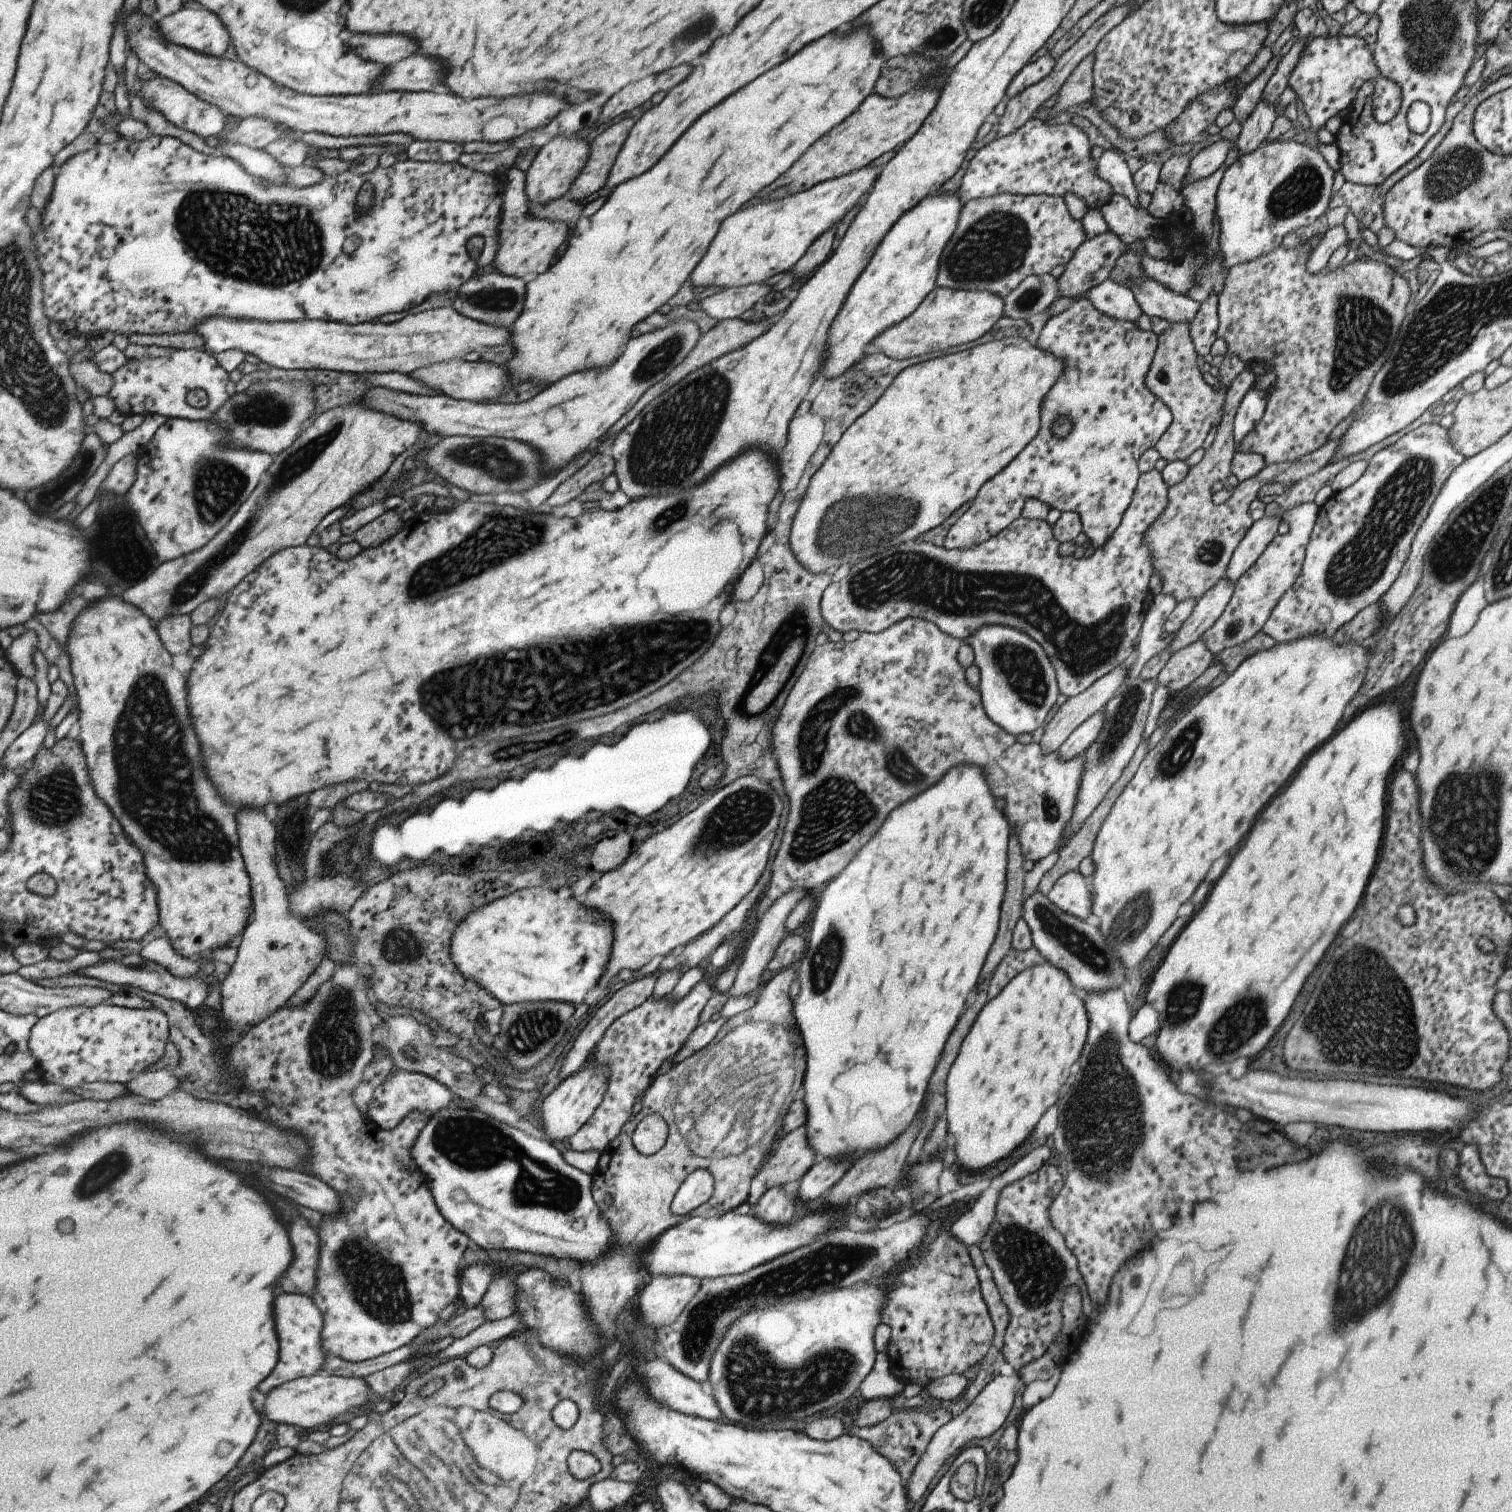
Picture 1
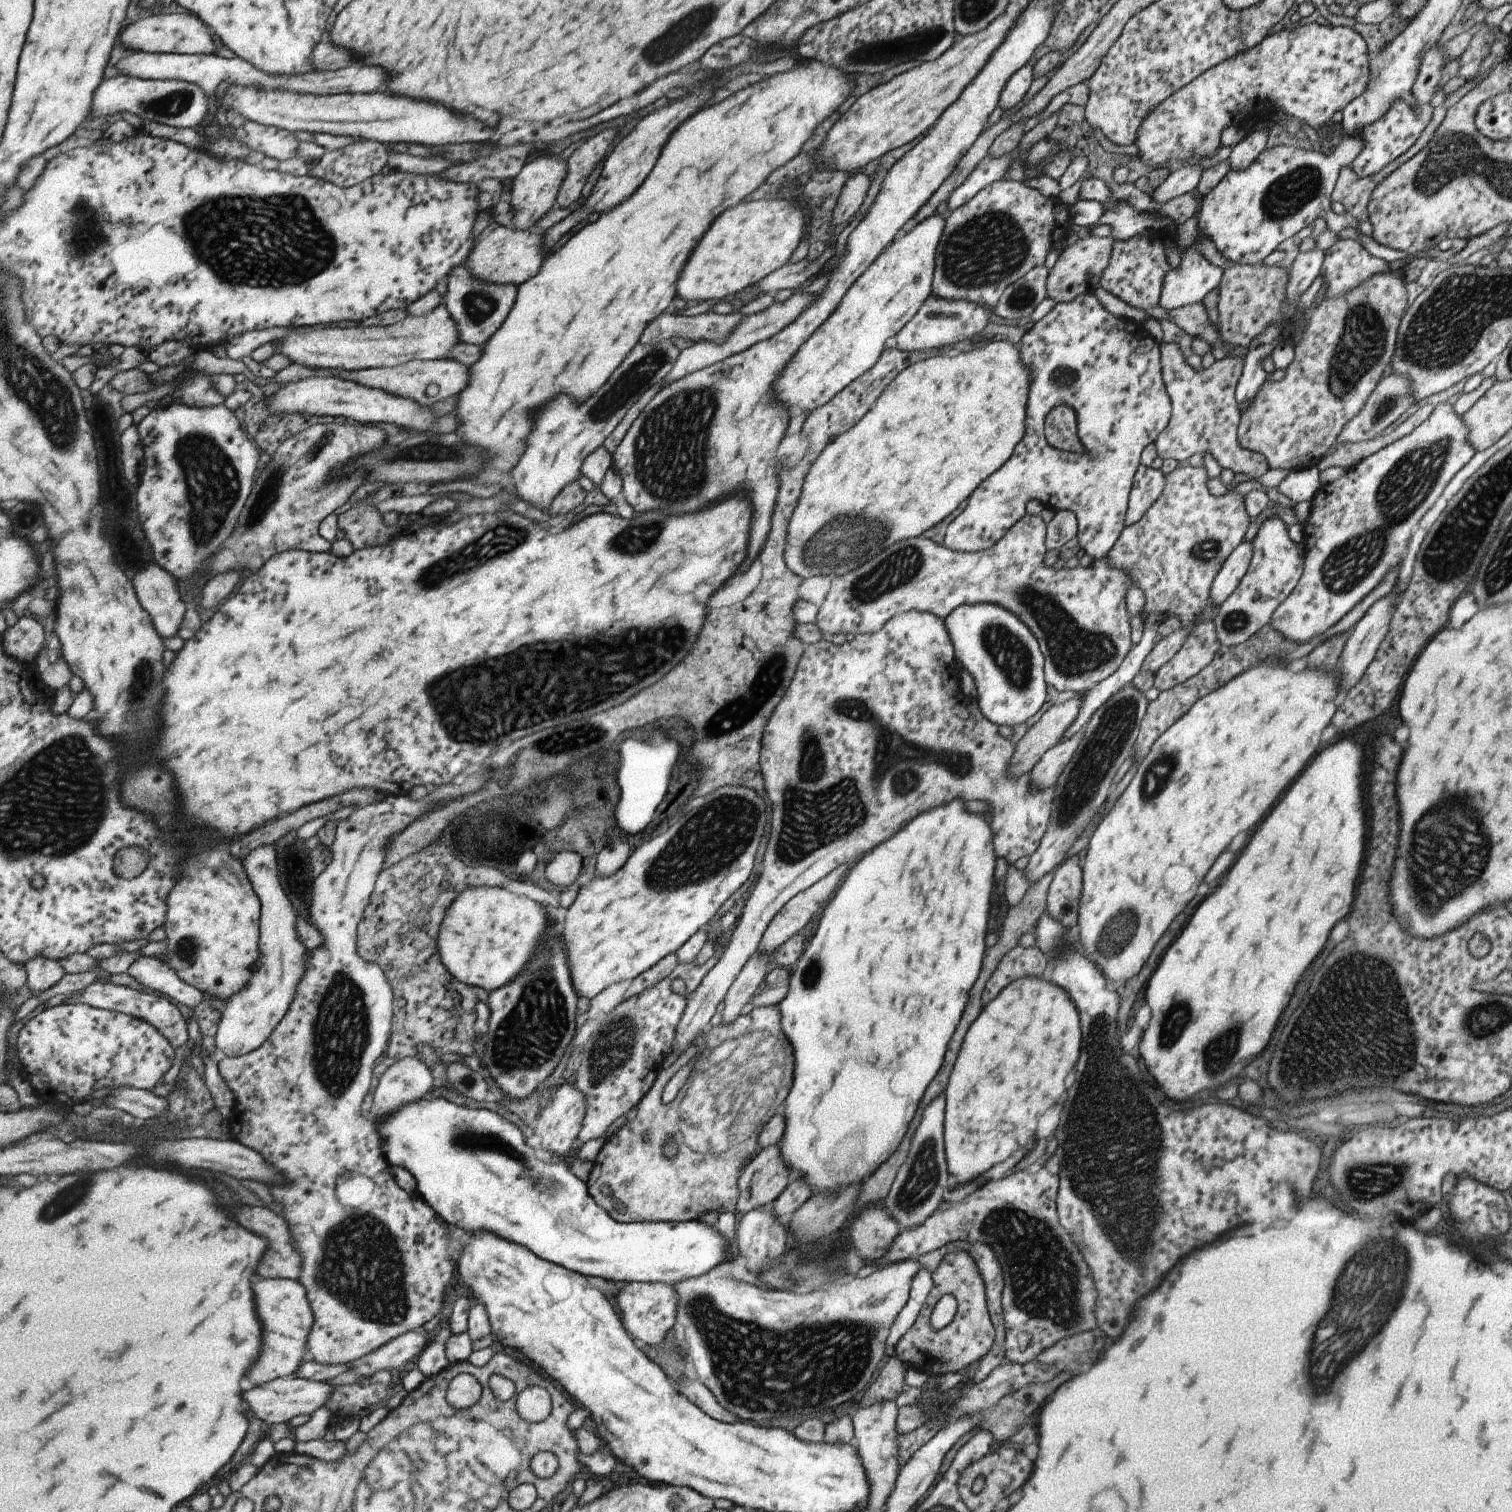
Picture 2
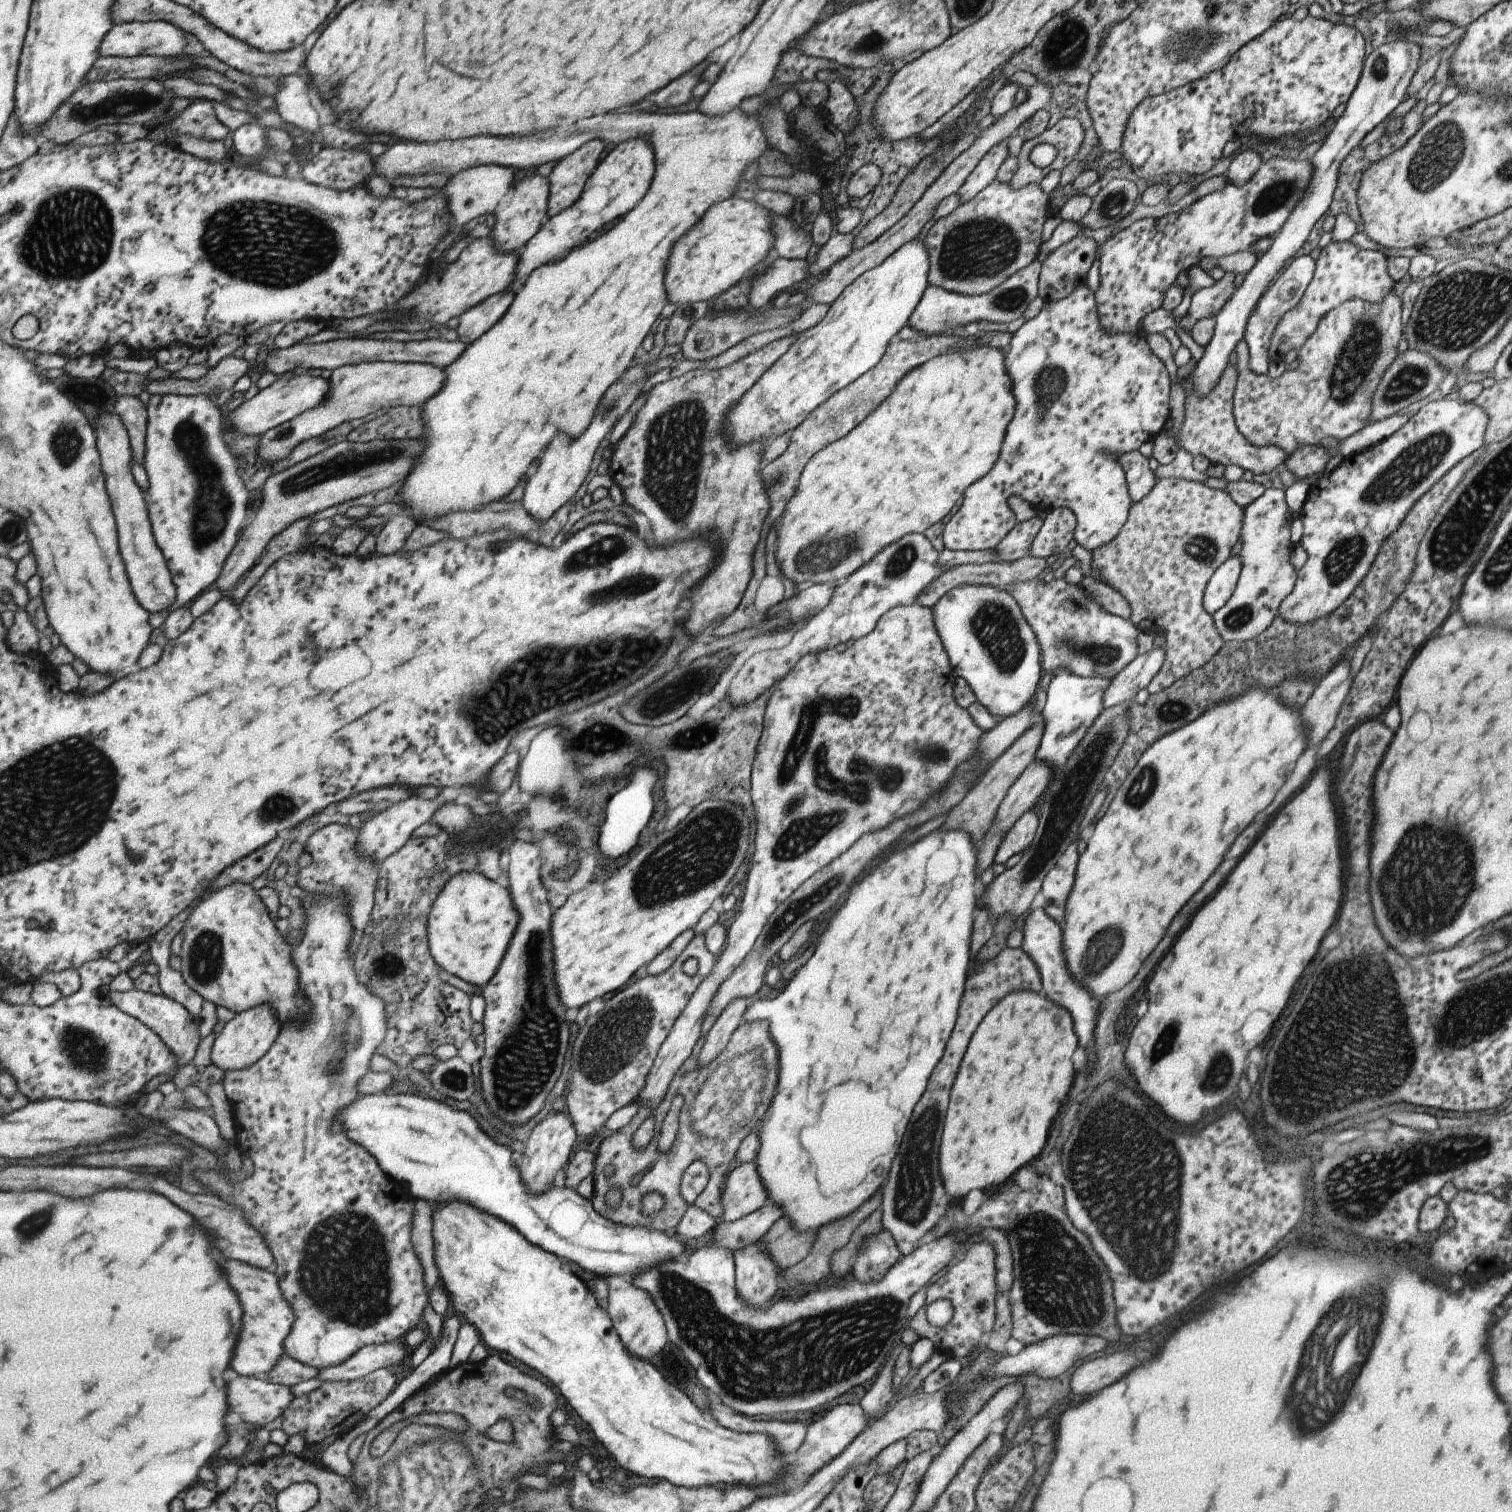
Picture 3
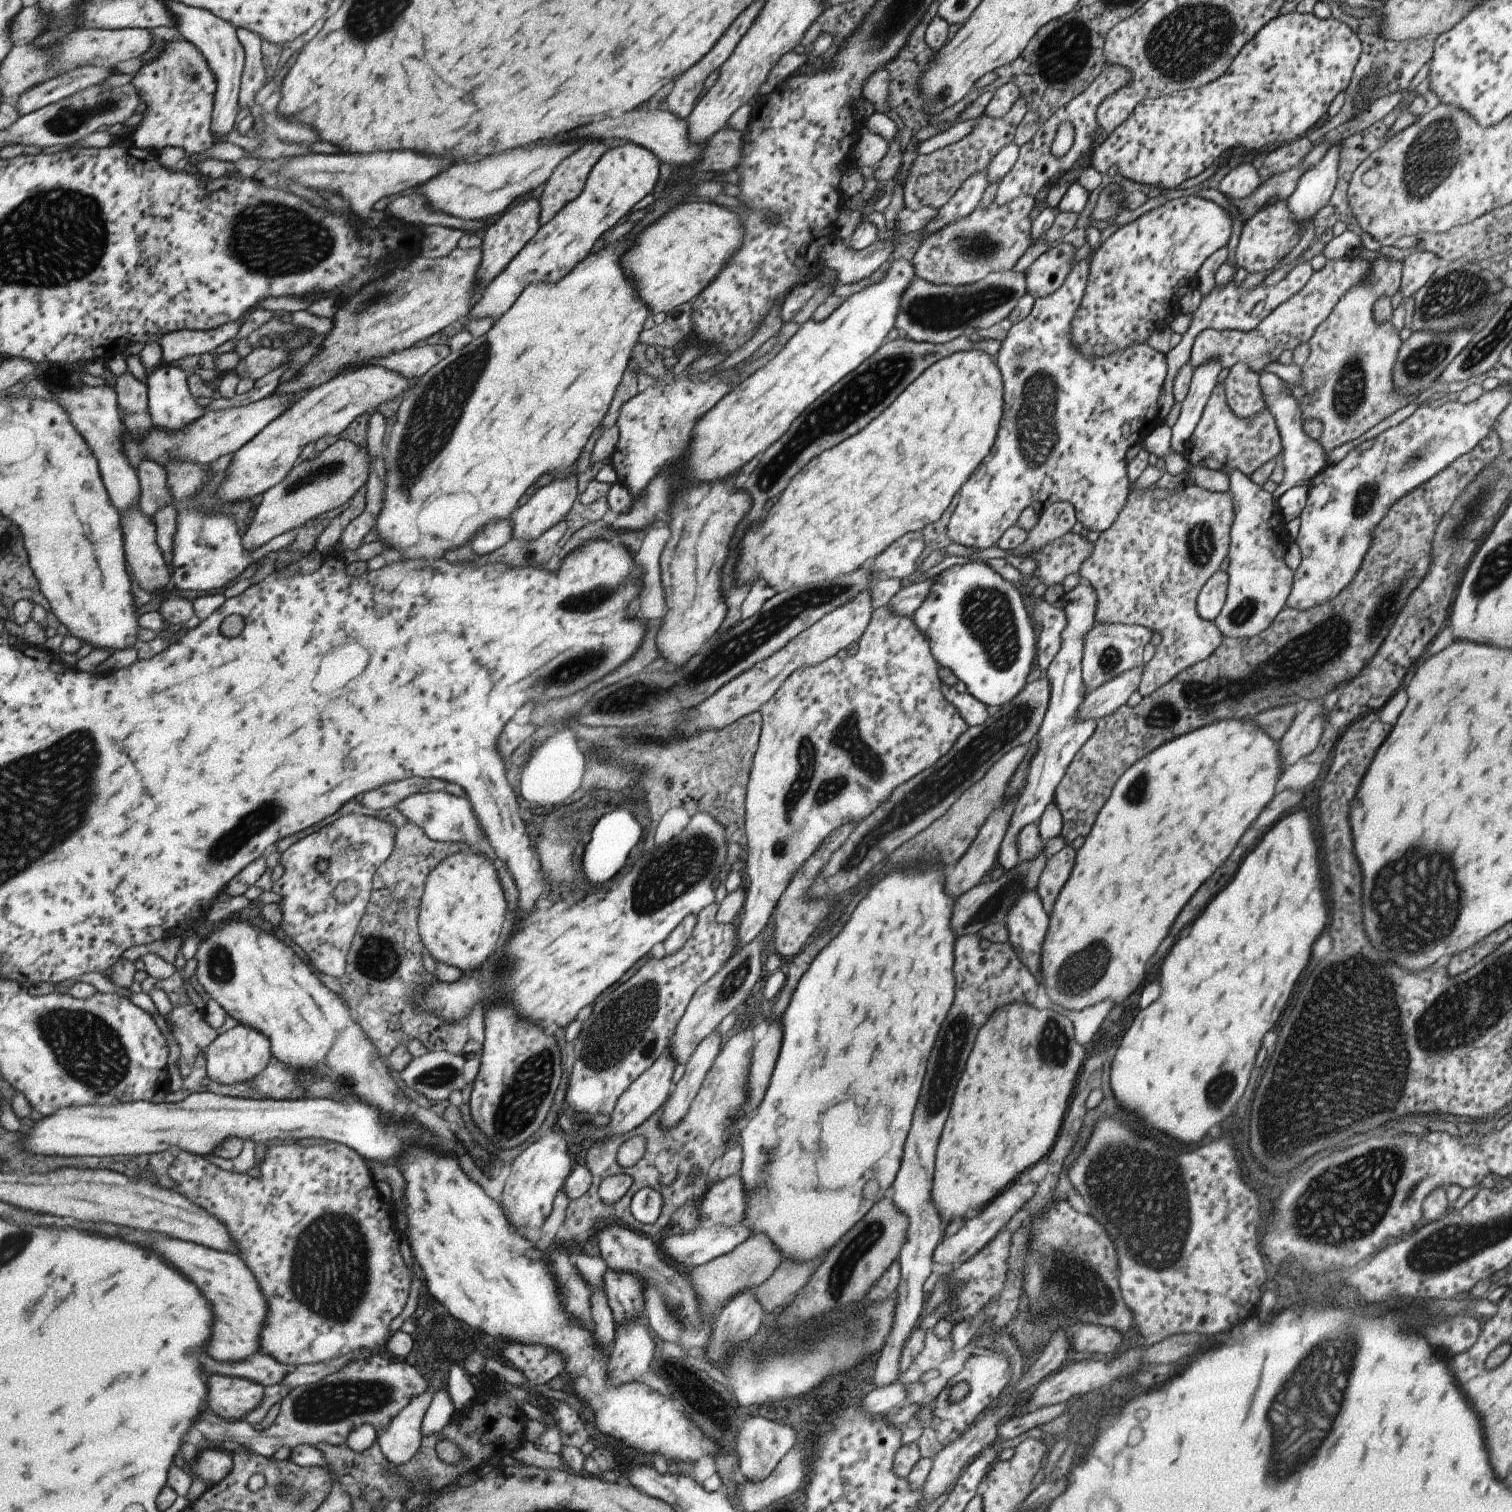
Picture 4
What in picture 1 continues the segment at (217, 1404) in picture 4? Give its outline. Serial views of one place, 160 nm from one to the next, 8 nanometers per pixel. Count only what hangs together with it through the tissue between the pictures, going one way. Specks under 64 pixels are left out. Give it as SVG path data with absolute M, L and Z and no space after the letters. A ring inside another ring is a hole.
M319 1373L311 1377L292 1380L269 1392L264 1402L264 1412L272 1422L277 1424L294 1425L301 1431L313 1430L313 1428L319 1428L319 1424L321 1426L329 1424L337 1416L365 1409L370 1404L370 1396L375 1396L375 1392L365 1378Z

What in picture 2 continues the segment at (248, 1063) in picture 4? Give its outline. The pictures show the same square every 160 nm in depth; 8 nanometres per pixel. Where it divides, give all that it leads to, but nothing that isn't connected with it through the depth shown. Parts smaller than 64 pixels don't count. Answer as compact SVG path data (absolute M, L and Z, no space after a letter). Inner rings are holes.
M271 844L255 848L242 864L262 902L261 956L247 988L225 1001L216 1037L216 1048L226 1056L246 1056L270 1040L297 998L299 984L307 974L310 950L297 928L297 914L279 880L278 853Z

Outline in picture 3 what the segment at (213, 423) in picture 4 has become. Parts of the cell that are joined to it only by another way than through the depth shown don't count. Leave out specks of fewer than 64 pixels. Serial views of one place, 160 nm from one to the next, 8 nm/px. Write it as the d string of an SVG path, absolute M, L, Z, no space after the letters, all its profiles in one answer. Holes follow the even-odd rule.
M301 371L293 378L280 379L271 386L259 390L253 398L238 403L238 409L235 409L228 418L230 421L228 426L239 435L259 437L268 430L303 414L306 410L322 405L330 388L329 378L326 380L317 373Z

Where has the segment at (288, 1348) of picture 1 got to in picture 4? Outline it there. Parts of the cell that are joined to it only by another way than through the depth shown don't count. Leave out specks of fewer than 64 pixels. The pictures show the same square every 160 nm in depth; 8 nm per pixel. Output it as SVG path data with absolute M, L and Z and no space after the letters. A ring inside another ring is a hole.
M129 1232L121 1236L125 1240L131 1240L133 1244L153 1248L169 1264L175 1264L175 1268L187 1272L187 1276L191 1276L191 1280L195 1280L195 1284L199 1284L199 1288L207 1292L207 1300L215 1304L215 1336L207 1346L209 1356L213 1356L215 1360L236 1363L249 1359L251 1355L257 1355L262 1350L262 1332L266 1328L266 1320L269 1319L270 1304L258 1278L243 1258L235 1253L221 1252L173 1237L157 1242L155 1234L147 1232Z

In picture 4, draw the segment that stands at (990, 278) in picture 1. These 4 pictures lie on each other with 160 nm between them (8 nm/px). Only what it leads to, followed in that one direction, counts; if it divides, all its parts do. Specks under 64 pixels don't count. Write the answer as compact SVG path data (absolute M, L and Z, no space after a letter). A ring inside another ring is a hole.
M1017 197L1002 205L993 200L985 207L979 202L967 216L941 227L918 244L910 260L914 276L934 285L958 287L977 282L992 272L1009 271L1033 243L1029 227L1036 207L1033 197Z

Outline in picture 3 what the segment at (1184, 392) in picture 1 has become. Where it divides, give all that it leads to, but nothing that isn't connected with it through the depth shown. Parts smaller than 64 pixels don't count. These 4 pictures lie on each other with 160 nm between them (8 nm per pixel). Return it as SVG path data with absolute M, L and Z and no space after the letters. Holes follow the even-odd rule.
M1227 364L1219 377L1217 384L1203 398L1191 394L1184 400L1184 416L1179 423L1177 433L1170 432L1176 444L1184 448L1192 457L1196 454L1205 456L1210 464L1221 466L1235 465L1242 468L1243 472L1253 474L1268 473L1283 464L1286 454L1282 448L1275 445L1257 446L1251 444L1244 436L1239 434L1232 415L1232 392L1236 379L1235 364Z

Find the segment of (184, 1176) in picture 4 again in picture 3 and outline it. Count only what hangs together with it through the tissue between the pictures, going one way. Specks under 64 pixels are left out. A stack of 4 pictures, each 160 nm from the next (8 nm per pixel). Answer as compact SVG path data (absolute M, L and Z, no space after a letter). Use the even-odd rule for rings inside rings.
M298 884L289 888L289 894L299 899L300 905L303 906L303 913L307 916L304 939L298 944L298 947L294 948L292 957L295 964L300 968L300 989L304 995L308 996L308 1001L311 1001L314 1006L312 1014L303 1021L294 1021L283 1025L282 1031L271 1046L270 1051L253 1066L240 1071L226 1072L223 1087L232 1105L236 1129L235 1138L239 1142L241 1153L253 1160L254 1173L238 1182L231 1182L231 1178L218 1168L209 1172L201 1169L194 1174L201 1185L204 1185L206 1190L212 1193L211 1195L240 1208L246 1218L253 1222L259 1230L262 1230L262 1235L266 1237L270 1248L273 1249L274 1271L281 1281L282 1291L297 1314L297 1322L294 1324L293 1332L286 1340L285 1355L293 1357L303 1364L324 1369L343 1364L367 1345L395 1343L397 1340L404 1340L409 1331L413 1331L423 1322L425 1310L429 1306L430 1292L426 1287L426 1270L423 1268L422 1261L417 1256L418 1250L411 1240L411 1230L414 1230L411 1226L411 1222L414 1224L411 1198L405 1196L407 1192L401 1188L399 1182L387 1178L387 1174L377 1164L377 1159L370 1152L367 1152L363 1145L350 1139L346 1129L342 1128L341 1122L338 1120L338 1114L361 1096L357 1094L357 1082L365 1073L370 1071L369 1062L371 1062L373 1054L385 1040L386 1034L390 1032L386 1002L383 1002L383 998L375 996L360 981L357 969L354 968L355 955L350 954L350 944L354 942L354 922L350 920L350 897L346 893L342 893L339 897L311 895Z

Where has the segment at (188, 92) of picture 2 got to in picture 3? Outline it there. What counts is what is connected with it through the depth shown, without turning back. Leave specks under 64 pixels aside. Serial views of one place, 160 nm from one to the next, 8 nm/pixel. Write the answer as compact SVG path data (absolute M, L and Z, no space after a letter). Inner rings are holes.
M115 78L112 81L85 83L62 104L50 123L42 128L38 137L40 140L51 140L66 145L86 132L101 128L103 124L149 124L155 118L163 116L169 108L172 96L165 92L167 90L163 88L163 80Z

